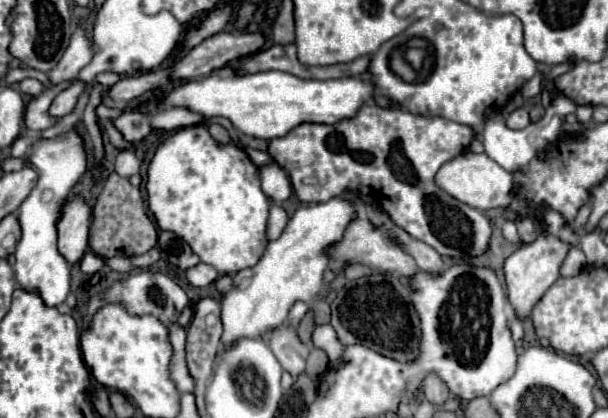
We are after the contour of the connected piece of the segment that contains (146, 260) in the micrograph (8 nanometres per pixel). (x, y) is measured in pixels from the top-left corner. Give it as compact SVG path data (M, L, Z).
M151 249L151 251L147 251L145 255L131 257L131 263L133 263L133 267L147 269L147 267L151 267L151 265L153 265L157 259L159 259L159 249Z

